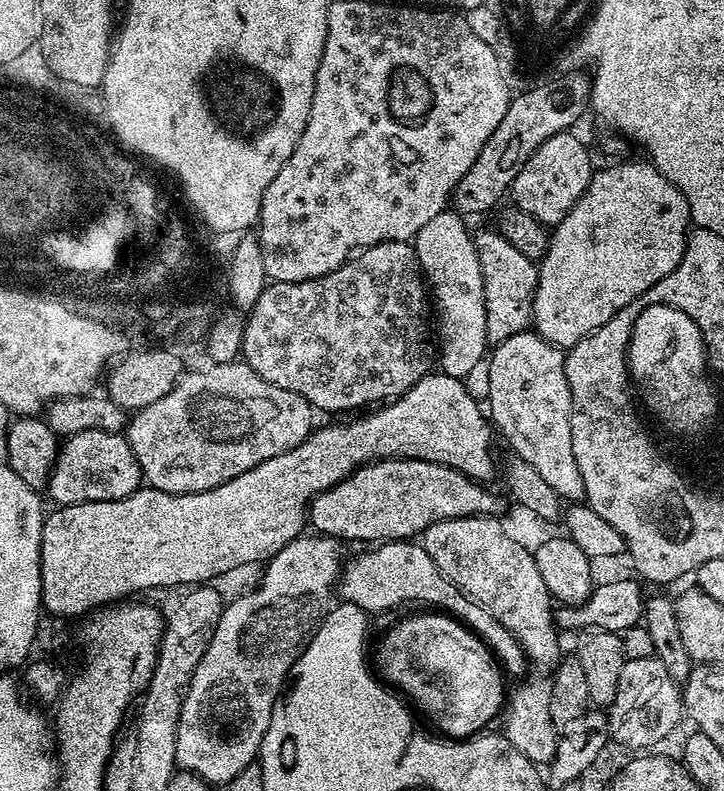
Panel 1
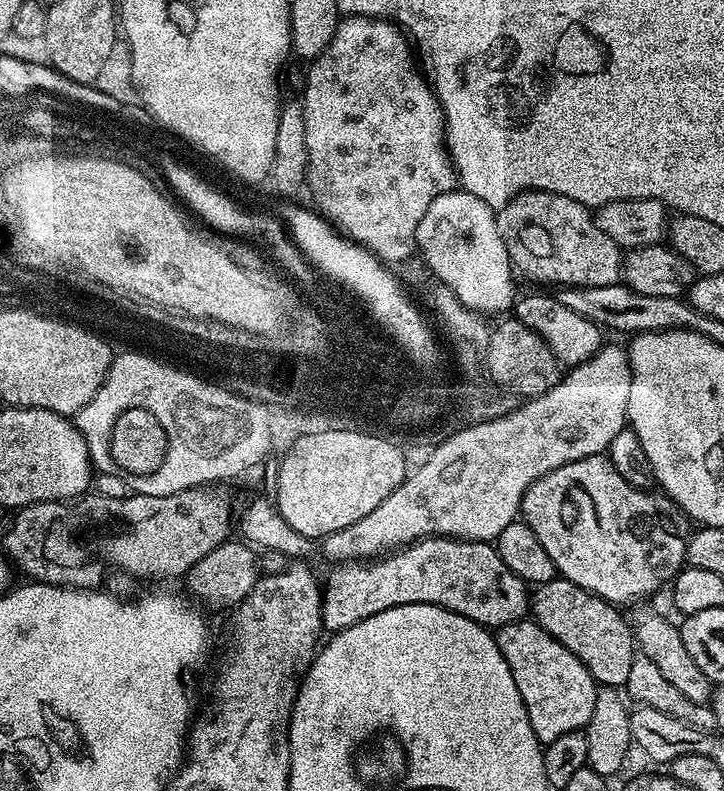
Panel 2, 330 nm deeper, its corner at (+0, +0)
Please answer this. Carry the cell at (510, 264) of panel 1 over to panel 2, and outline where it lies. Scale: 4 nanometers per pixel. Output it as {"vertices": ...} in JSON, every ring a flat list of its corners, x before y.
{"vertices":[[522,192,496,212,513,269,540,284,597,288,621,283,622,249,596,224,584,205,553,192]]}

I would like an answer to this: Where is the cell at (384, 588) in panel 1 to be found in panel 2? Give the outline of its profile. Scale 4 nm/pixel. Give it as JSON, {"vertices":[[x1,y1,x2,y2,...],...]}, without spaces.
{"vertices":[[528,618,497,628,494,635,506,658,506,666,510,666,510,674,514,674,526,714,530,714,530,726,534,726,534,734,541,745,562,738,562,734,587,729,590,714,594,714,598,685,580,659]]}

